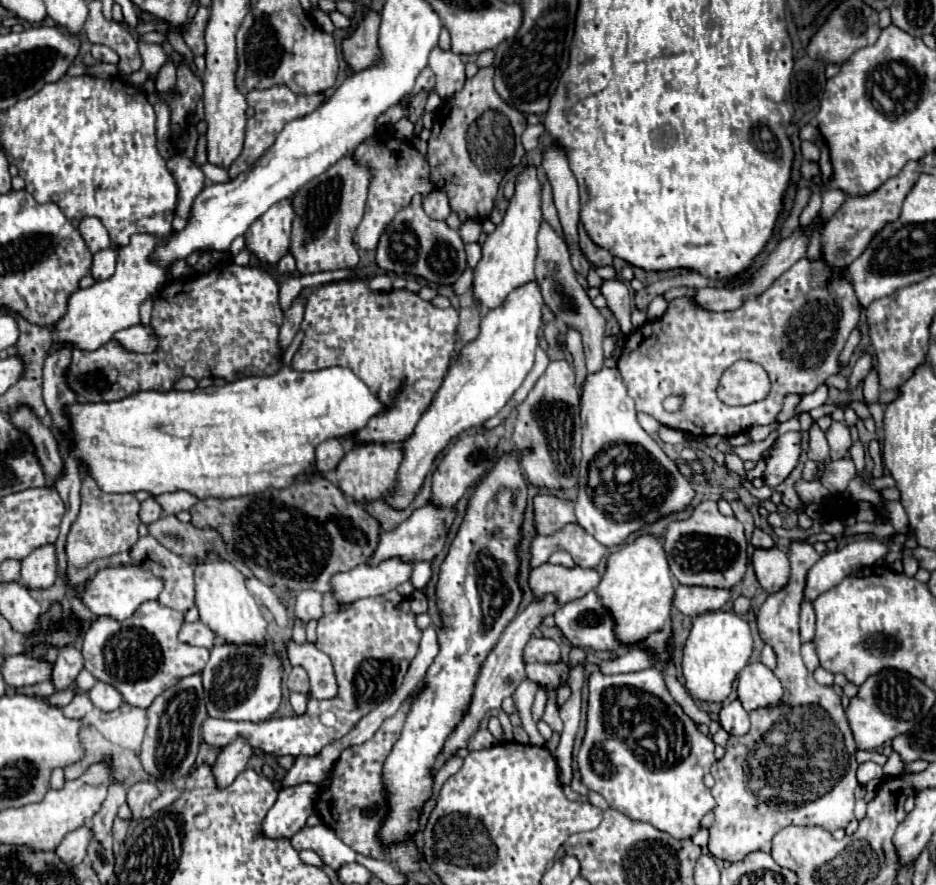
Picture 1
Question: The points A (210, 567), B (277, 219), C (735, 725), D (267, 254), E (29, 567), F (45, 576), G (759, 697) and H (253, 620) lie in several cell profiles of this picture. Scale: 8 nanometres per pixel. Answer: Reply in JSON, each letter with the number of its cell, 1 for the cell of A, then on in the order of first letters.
{"A":1,"B":2,"C":3,"D":2,"E":4,"F":4,"G":5,"H":1}

